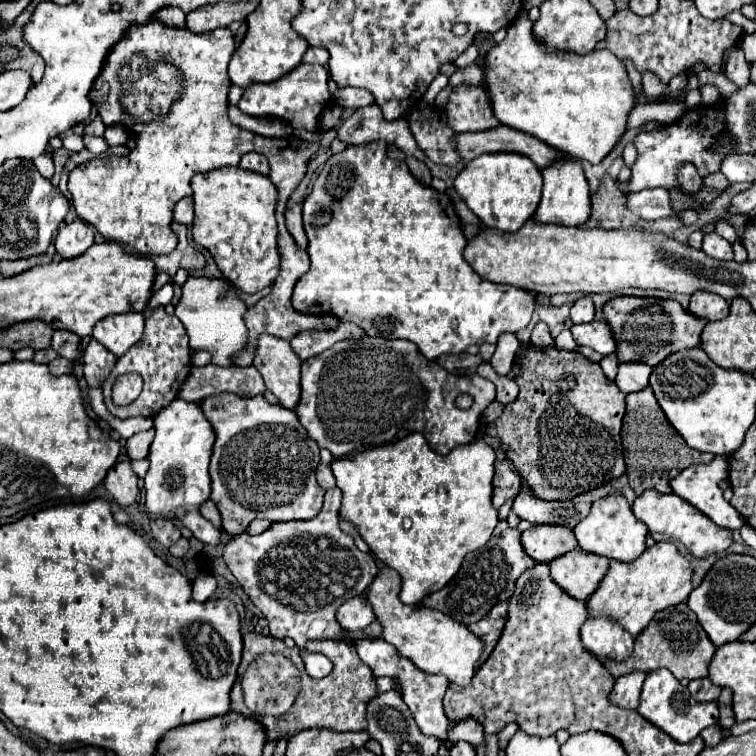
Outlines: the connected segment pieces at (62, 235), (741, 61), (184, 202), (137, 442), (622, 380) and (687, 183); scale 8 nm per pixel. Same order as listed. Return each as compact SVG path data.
M76 218L74 222L60 228L60 232L54 240L56 252L62 258L76 258L76 256L84 254L92 244L94 244L94 228L80 218Z
M738 46L730 52L730 56L728 56L728 60L726 60L726 70L724 70L724 74L726 74L736 86L746 86L746 84L750 82L750 64L746 62L746 58L744 58L744 54L742 54L742 50L740 50Z
M182 198L176 206L174 206L174 220L180 222L180 224L186 224L190 226L192 220L194 220L194 204L192 204L192 198Z
M146 430L146 432L138 432L138 434L130 436L126 440L126 444L124 444L126 456L130 460L142 460L142 458L146 458L148 452L150 452L152 438L154 438L154 430Z
M622 362L618 366L618 374L616 374L616 386L624 392L636 392L636 390L644 390L648 388L648 376L650 376L652 368L644 362Z
M680 166L678 178L688 194L696 194L702 188L702 178L696 174L694 166Z

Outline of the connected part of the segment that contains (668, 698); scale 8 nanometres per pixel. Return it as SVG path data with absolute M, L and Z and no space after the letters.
M664 668L656 670L656 672L648 672L644 688L642 688L638 712L644 718L648 718L648 722L652 722L654 726L664 730L668 736L672 736L680 744L694 740L704 728L718 724L718 704L716 702L696 702L688 694L688 688L684 688L672 676L672 672L664 670Z

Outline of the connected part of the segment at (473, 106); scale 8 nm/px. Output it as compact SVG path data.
M456 86L446 100L446 114L456 132L480 132L500 124L484 86Z

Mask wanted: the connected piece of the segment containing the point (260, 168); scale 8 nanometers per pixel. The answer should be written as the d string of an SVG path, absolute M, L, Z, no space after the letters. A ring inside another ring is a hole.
M248 152L248 154L244 154L242 160L240 160L240 168L250 170L250 172L258 172L258 174L262 174L262 176L268 176L268 172L270 172L270 166L268 166L266 156L262 156L262 154L258 154L258 152Z

